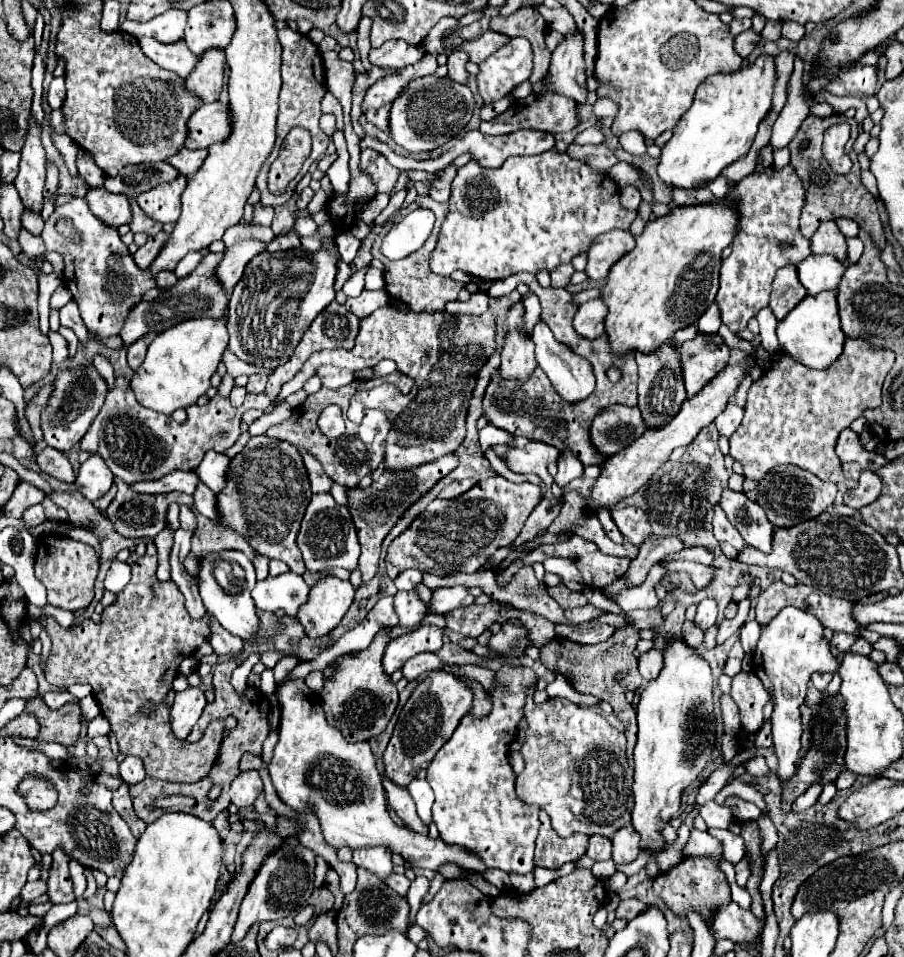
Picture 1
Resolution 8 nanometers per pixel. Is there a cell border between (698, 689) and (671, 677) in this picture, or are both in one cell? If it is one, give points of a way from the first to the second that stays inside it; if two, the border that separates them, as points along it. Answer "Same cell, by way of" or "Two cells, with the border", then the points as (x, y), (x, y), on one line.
Same cell, by way of (682, 691)

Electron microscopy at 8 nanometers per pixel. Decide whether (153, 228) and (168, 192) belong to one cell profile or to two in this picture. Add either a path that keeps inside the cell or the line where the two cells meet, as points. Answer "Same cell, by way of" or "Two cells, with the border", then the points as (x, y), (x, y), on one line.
Two cells, with the border (136, 198), (138, 205), (148, 217), (151, 217), (159, 224), (163, 224)

